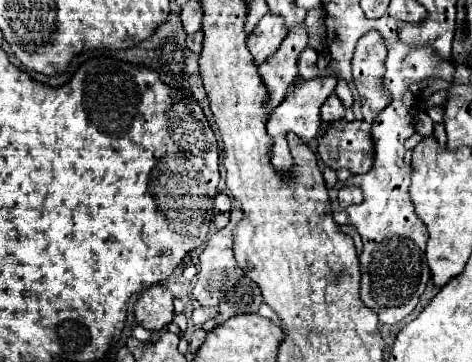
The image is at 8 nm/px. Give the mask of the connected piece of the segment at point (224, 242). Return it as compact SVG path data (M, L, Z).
M234 209L230 215L230 223L214 237L210 237L206 249L200 255L200 273L192 295L202 305L218 305L220 295L244 275L232 251L232 229L240 219L242 211Z

